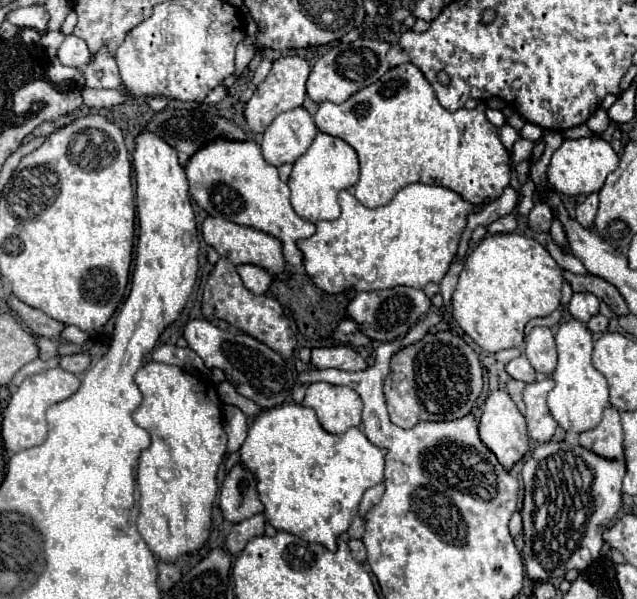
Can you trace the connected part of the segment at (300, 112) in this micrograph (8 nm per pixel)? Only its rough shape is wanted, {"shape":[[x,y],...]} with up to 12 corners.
{"shape":[[304,108],[278,114],[264,132],[264,160],[294,164],[318,128]]}

